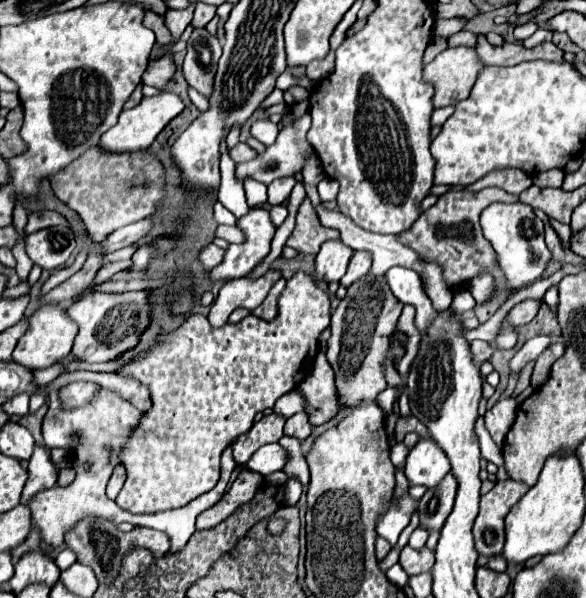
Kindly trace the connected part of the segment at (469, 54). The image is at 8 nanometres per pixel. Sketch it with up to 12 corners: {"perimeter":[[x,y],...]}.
{"perimeter":[[474,48],[440,52],[426,68],[434,108],[464,100],[484,64]]}

